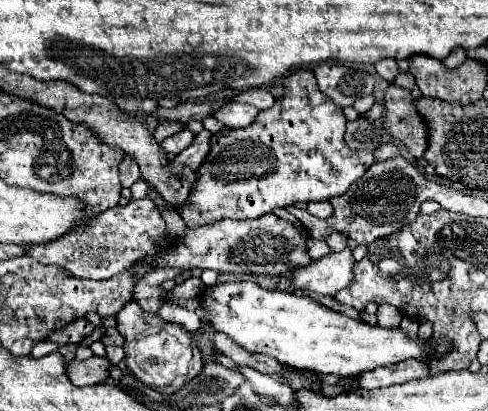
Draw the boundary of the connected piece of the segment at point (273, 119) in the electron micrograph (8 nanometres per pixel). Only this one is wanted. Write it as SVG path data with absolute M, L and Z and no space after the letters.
M298 69L298 73L290 73L284 79L284 95L276 99L270 109L260 111L250 127L222 129L220 133L212 135L210 153L196 171L194 189L184 205L174 207L190 229L224 217L256 219L270 213L274 207L288 207L296 201L328 201L336 195L344 195L348 187L372 165L372 153L352 153L346 147L346 117L340 107L334 107L334 103L330 103L330 99L318 91L312 71Z

